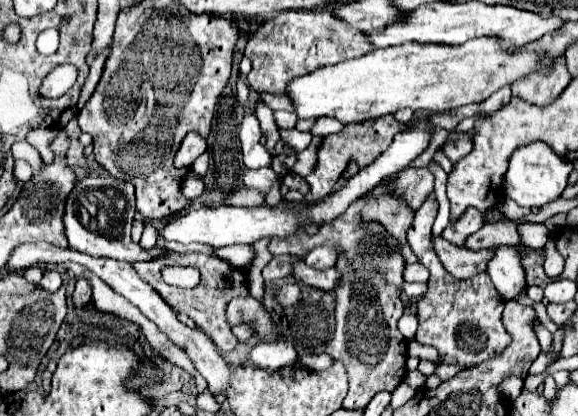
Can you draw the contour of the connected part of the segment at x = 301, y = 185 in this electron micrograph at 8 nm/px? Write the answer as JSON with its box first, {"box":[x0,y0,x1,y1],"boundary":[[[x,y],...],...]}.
{"box":[284,174,310,194],"boundary":[[[288,174],[288,176],[284,178],[284,184],[286,184],[290,190],[298,190],[298,192],[302,192],[302,194],[308,194],[308,192],[310,192],[306,180],[300,178],[300,176],[294,176],[294,174]]]}

